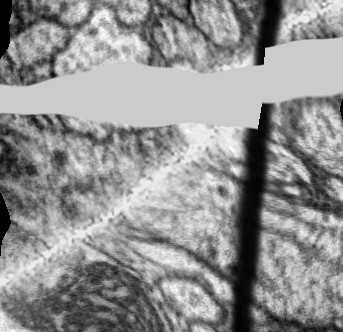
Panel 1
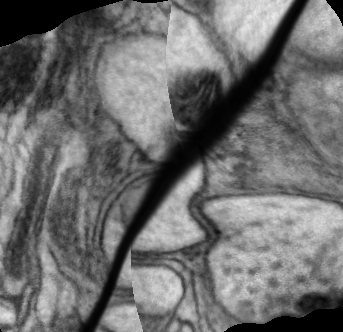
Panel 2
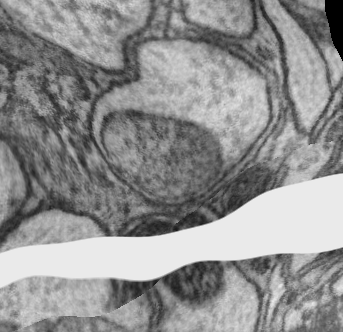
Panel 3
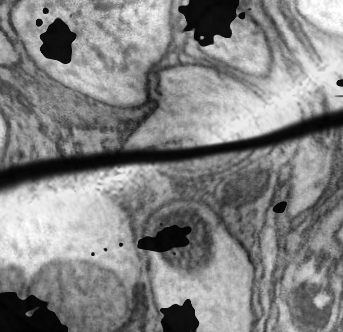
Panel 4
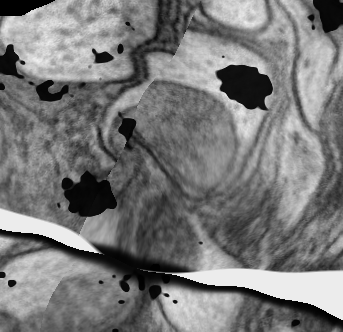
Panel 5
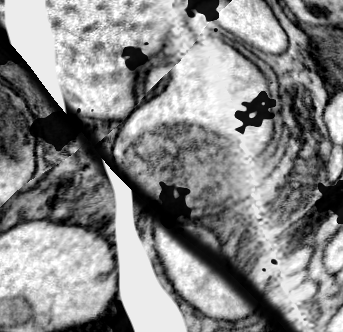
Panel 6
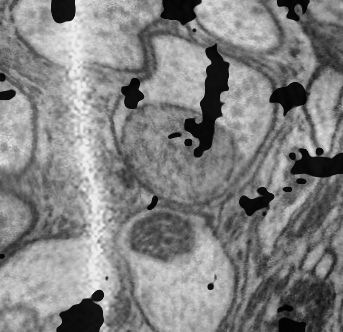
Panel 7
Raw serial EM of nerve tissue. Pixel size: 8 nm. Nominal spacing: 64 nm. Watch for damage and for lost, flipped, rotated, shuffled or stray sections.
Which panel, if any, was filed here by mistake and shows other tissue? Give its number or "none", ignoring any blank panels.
1

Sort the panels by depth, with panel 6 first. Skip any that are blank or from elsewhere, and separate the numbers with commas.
6, 2, 7, 5, 3, 4

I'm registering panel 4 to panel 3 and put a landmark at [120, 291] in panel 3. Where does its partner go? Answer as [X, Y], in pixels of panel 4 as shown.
[132, 232]

